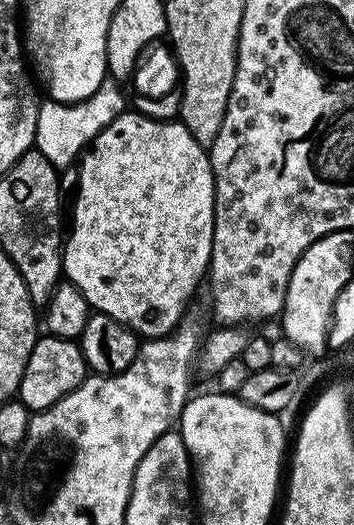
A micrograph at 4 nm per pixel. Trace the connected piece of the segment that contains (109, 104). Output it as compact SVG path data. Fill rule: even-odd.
M107 79L100 83L100 87L92 96L74 105L65 105L62 101L43 100L38 107L38 122L36 123L36 135L34 145L52 163L55 169L65 171L75 164L76 158L85 150L108 123L112 123L127 108L128 97L122 94L123 86L113 79Z

